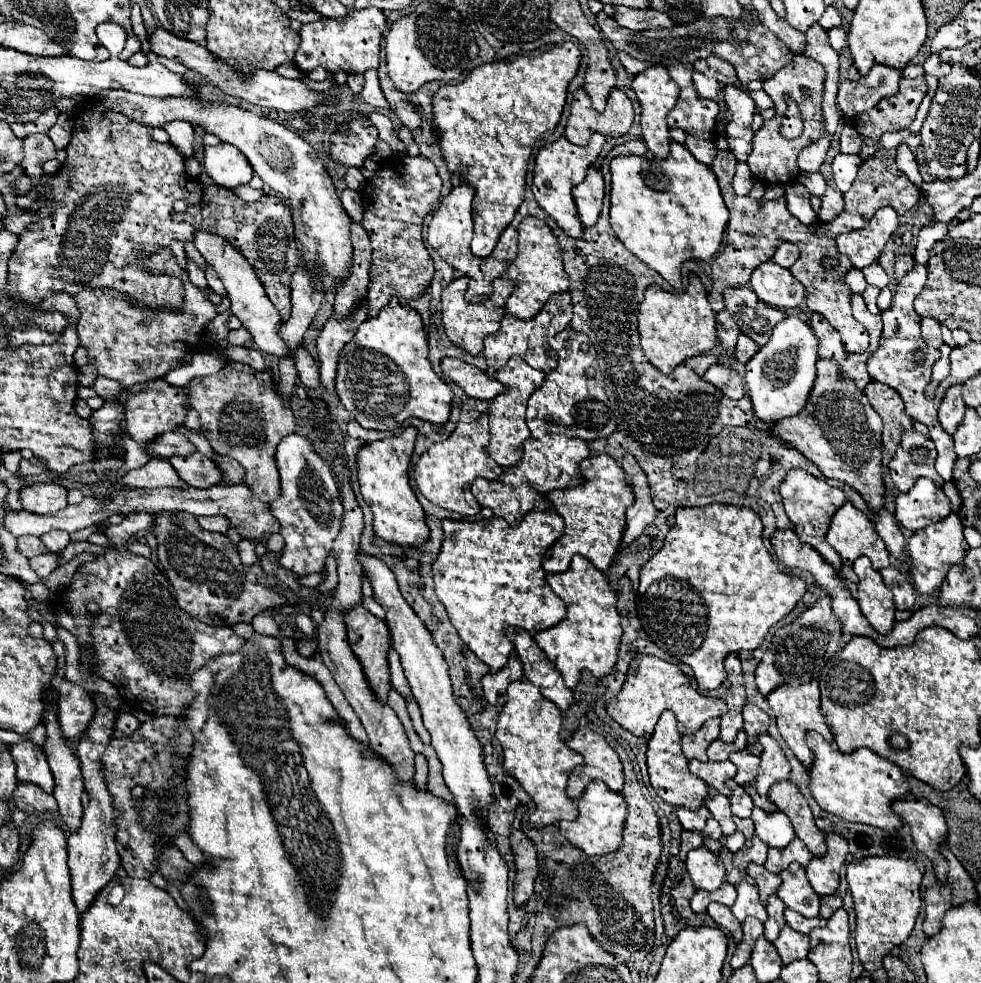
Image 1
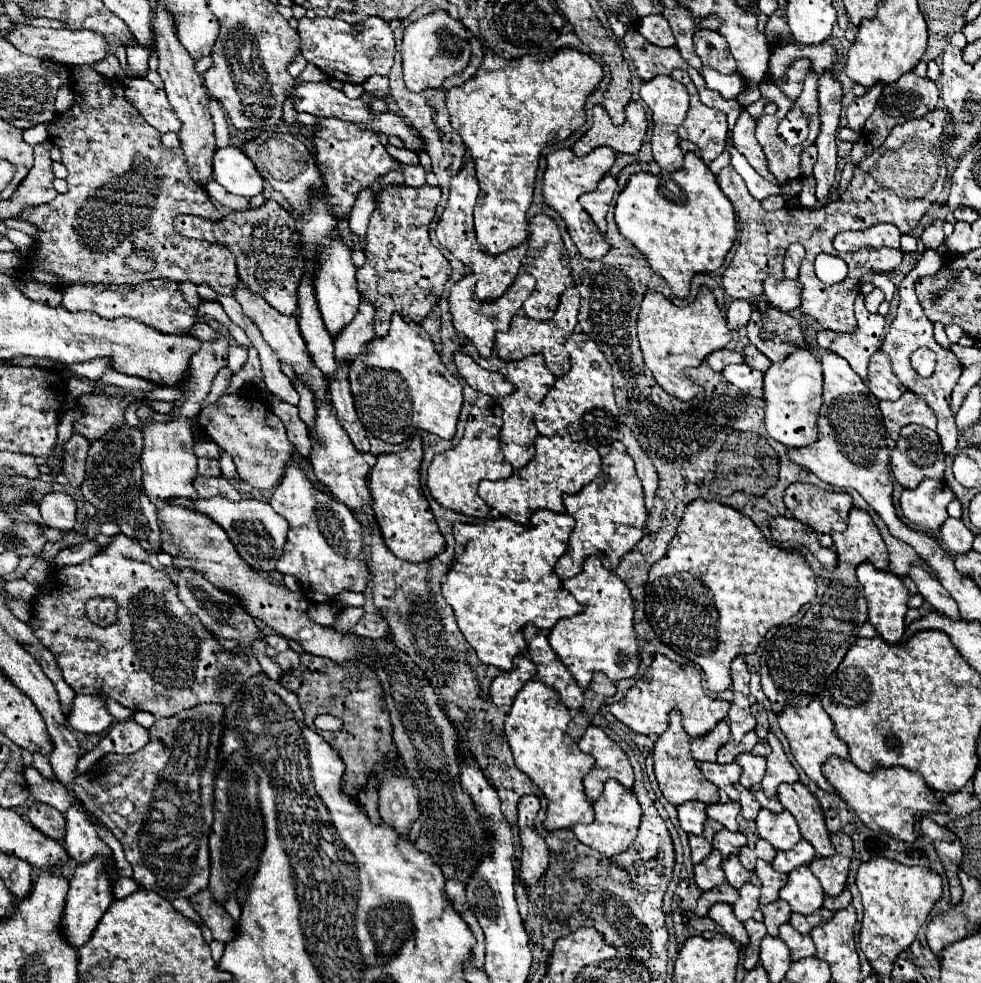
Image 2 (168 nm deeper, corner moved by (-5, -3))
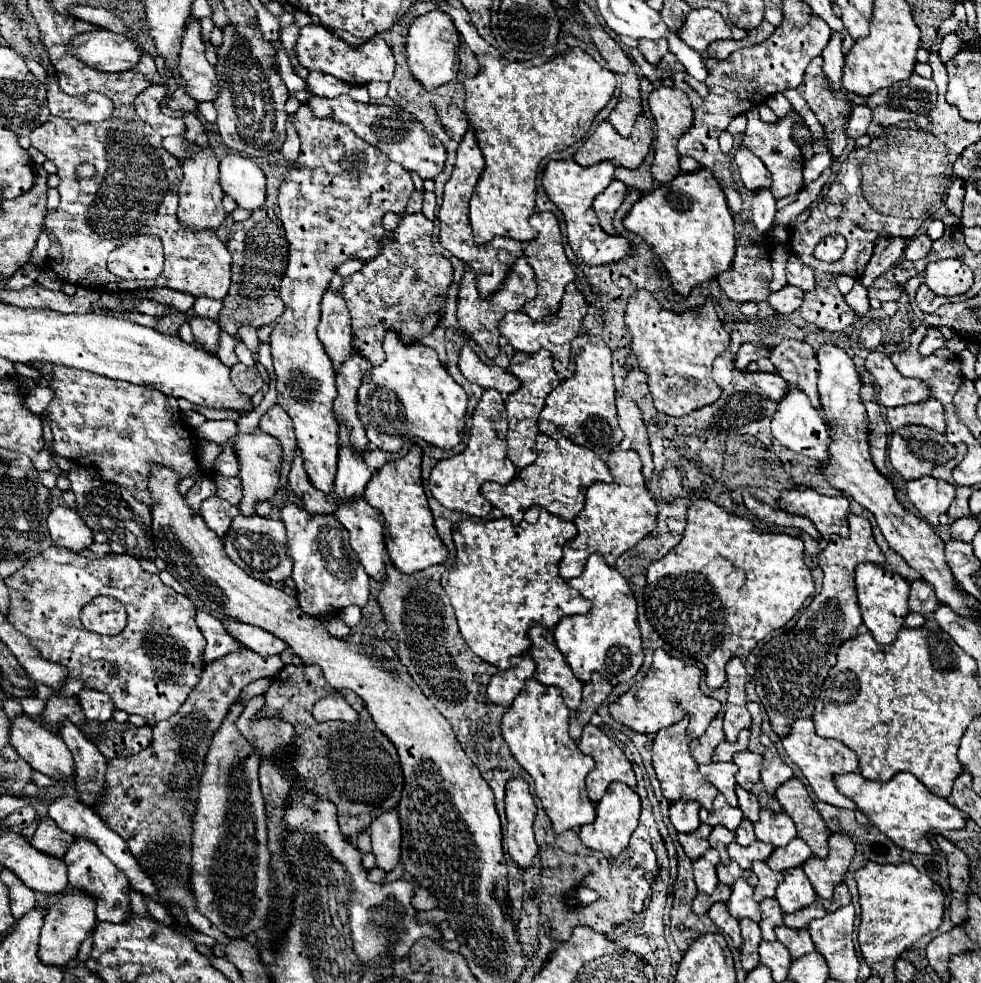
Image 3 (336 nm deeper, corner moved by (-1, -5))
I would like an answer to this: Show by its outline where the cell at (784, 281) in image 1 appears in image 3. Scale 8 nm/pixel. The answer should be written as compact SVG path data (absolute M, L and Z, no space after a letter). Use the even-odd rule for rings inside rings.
M786 285L782 287L780 291L774 291L770 297L768 297L768 303L774 311L782 313L782 315L788 315L792 311L796 311L800 305L802 305L802 297L804 297L804 291L800 287L794 287L794 285Z

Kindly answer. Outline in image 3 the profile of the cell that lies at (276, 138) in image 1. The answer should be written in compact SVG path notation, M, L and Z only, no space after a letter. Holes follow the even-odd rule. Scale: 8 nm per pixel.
M326 289L322 299L322 319L318 325L318 339L330 355L334 367L342 365L352 347L352 327L346 301L338 291Z

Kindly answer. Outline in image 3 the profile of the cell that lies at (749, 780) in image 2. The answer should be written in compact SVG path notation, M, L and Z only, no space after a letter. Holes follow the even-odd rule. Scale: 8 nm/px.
M742 751L734 755L734 763L740 767L736 773L736 781L744 789L752 789L752 785L760 777L760 767L762 767L762 755L752 753L752 751Z

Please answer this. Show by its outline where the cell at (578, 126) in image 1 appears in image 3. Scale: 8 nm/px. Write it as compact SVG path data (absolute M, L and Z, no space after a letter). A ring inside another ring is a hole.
M640 115L632 127L630 137L622 137L608 121L602 121L586 143L576 151L574 161L582 167L590 167L604 159L616 161L616 165L636 169L644 161L652 143L652 123Z

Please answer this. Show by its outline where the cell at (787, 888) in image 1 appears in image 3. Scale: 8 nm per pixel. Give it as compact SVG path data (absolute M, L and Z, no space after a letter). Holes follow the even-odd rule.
M794 867L794 869L784 871L784 881L776 889L776 899L784 913L794 913L814 903L818 895L812 889L802 867Z

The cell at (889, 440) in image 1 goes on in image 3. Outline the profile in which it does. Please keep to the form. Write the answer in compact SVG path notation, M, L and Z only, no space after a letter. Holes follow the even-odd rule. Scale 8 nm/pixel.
M926 399L926 403L910 403L910 407L892 407L886 409L886 421L892 429L904 425L924 425L938 433L946 429L944 409L936 399Z

